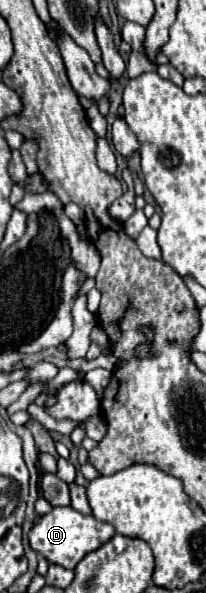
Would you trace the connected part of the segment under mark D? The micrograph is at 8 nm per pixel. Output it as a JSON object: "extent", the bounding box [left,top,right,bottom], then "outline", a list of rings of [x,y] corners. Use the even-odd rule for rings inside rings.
{"extent":[29,507,115,569],"outline":[[[55,507],[51,513],[37,519],[29,533],[31,547],[41,553],[49,563],[57,563],[65,569],[75,569],[75,565],[91,551],[105,545],[115,535],[115,527],[109,523],[99,523],[93,515],[83,515],[73,507]]]}

